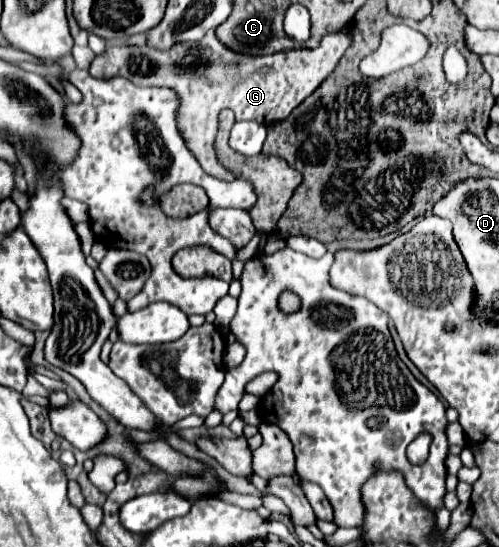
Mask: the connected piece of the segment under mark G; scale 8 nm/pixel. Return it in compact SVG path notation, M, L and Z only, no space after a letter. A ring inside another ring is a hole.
M347 23L347 25L345 25L345 27L341 27L339 31L335 31L335 33L329 33L329 35L325 35L325 37L321 39L321 45L319 45L319 49L289 49L289 51L283 51L283 53L275 53L275 55L263 55L263 57L245 57L245 55L241 53L235 53L227 49L217 39L215 35L215 30L213 29L207 32L207 35L203 37L203 41L199 41L199 43L181 43L181 45L175 45L173 49L169 49L169 51L157 51L157 49L149 49L149 47L123 47L123 45L109 45L109 49L107 49L107 53L105 53L105 55L99 55L99 57L95 57L95 61L93 61L93 63L91 63L91 67L89 67L89 73L91 73L91 75L93 75L95 79L113 79L113 77L123 77L123 79L129 79L129 81L131 81L133 85L139 85L139 87L167 87L167 89L173 89L173 91L175 91L175 93L179 95L179 109L177 109L177 125L179 125L179 131L181 131L181 137L183 137L185 145L189 147L189 151L191 151L191 153L195 155L195 159L199 161L199 165L201 165L201 167L203 167L203 169L205 169L205 171L207 171L209 175L215 175L215 177L219 177L219 179L223 179L223 181L233 181L233 179L235 179L235 177L233 177L233 173L225 171L225 169L223 169L223 167L221 167L221 165L217 163L217 157L215 157L215 149L213 149L213 137L215 137L215 133L217 133L217 115L219 115L219 111L221 111L221 109L225 109L225 107L229 107L229 109L233 109L233 113L235 113L235 119L237 119L237 121L257 121L257 123L261 123L261 125L271 125L273 121L281 121L281 119L285 119L285 117L287 117L287 115L289 115L289 113L291 113L291 111L293 111L293 109L295 109L295 107L297 107L297 105L299 105L299 103L301 103L303 99L307 99L307 97L309 97L309 95L311 95L311 93L313 93L313 91L315 91L315 89L317 89L317 87L319 87L319 85L321 85L321 83L323 83L323 81L325 81L325 79L327 79L327 77L329 77L329 75L331 75L331 73L335 71L335 67L337 67L339 59L341 59L343 55L345 55L347 47L351 45L351 29L353 29L353 23ZM189 51L192 51L193 54L193 65L191 65L191 61L189 61L189 63L187 63L187 67L193 67L193 69L187 69L187 71L183 71L183 69L181 69L181 67L183 67L183 53L189 53Z

